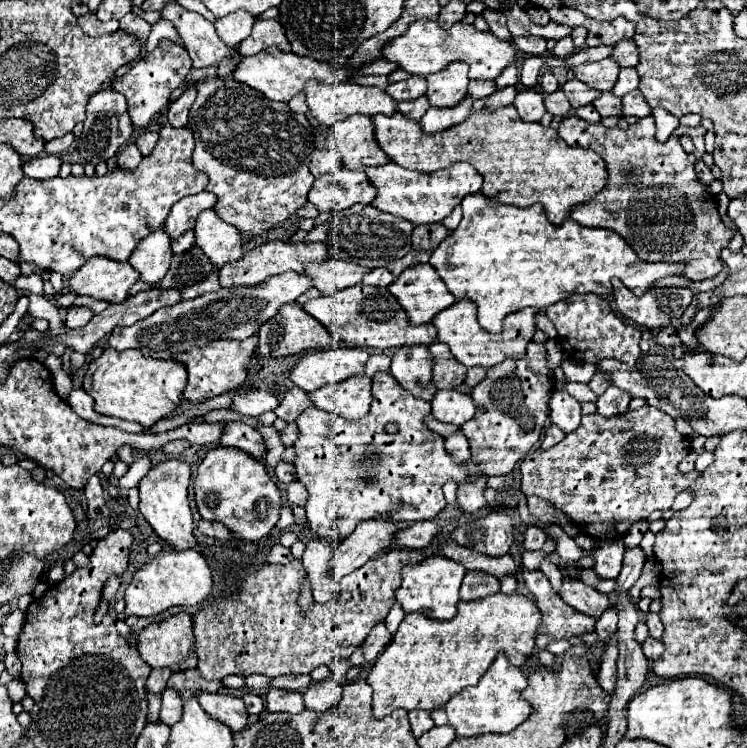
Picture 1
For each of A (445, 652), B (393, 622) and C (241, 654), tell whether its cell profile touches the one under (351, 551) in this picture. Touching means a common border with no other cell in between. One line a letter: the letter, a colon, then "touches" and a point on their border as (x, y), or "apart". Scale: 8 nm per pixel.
A: apart
B: apart
C: touches (366, 562)

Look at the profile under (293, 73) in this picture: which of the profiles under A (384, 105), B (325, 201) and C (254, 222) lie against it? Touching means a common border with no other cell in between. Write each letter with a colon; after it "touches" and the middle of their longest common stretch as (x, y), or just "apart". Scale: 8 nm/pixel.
A: touches (322, 82)
B: apart
C: touches (258, 90)

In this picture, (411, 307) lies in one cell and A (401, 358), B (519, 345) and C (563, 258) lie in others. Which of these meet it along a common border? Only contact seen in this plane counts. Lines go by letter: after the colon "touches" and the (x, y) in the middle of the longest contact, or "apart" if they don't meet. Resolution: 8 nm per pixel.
A: apart
B: touches (442, 310)
C: touches (442, 280)

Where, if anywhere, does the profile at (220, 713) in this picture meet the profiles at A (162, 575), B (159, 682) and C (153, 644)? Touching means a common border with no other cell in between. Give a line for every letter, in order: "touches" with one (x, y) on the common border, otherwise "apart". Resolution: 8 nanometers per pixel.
A: apart
B: apart
C: apart

